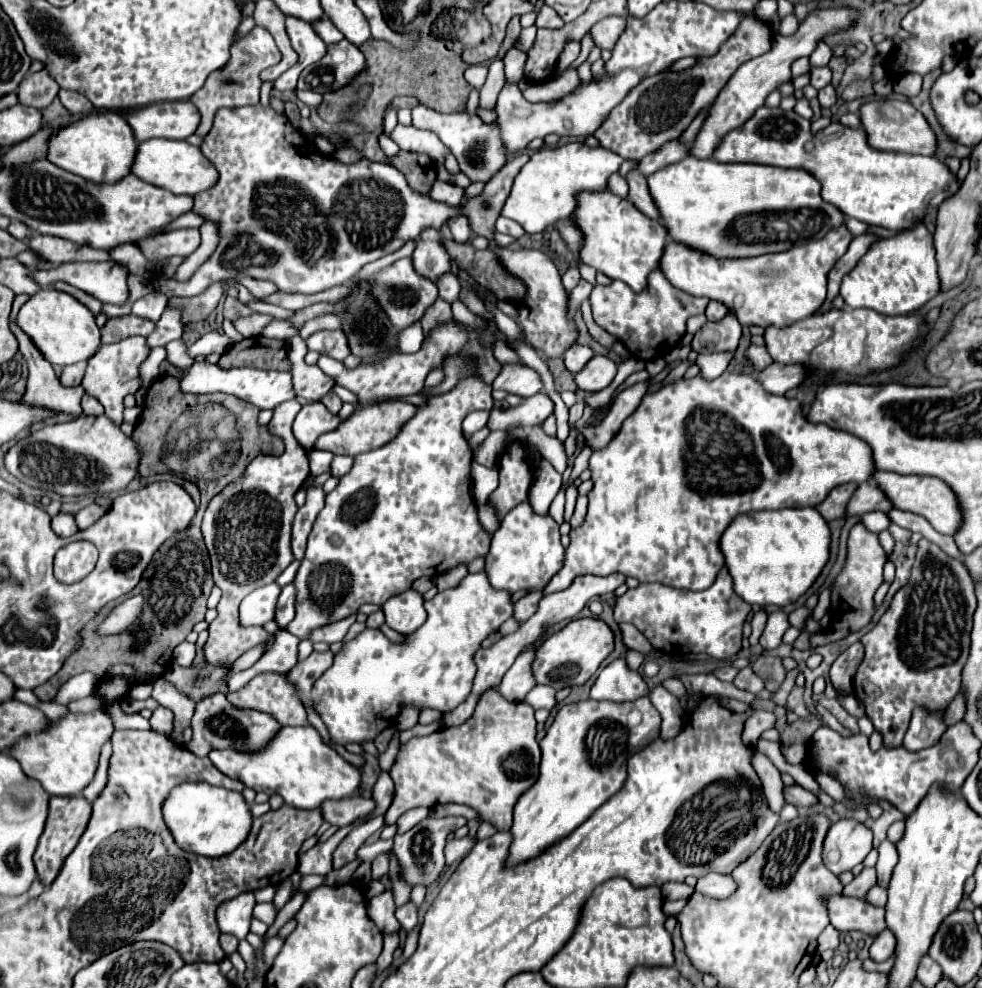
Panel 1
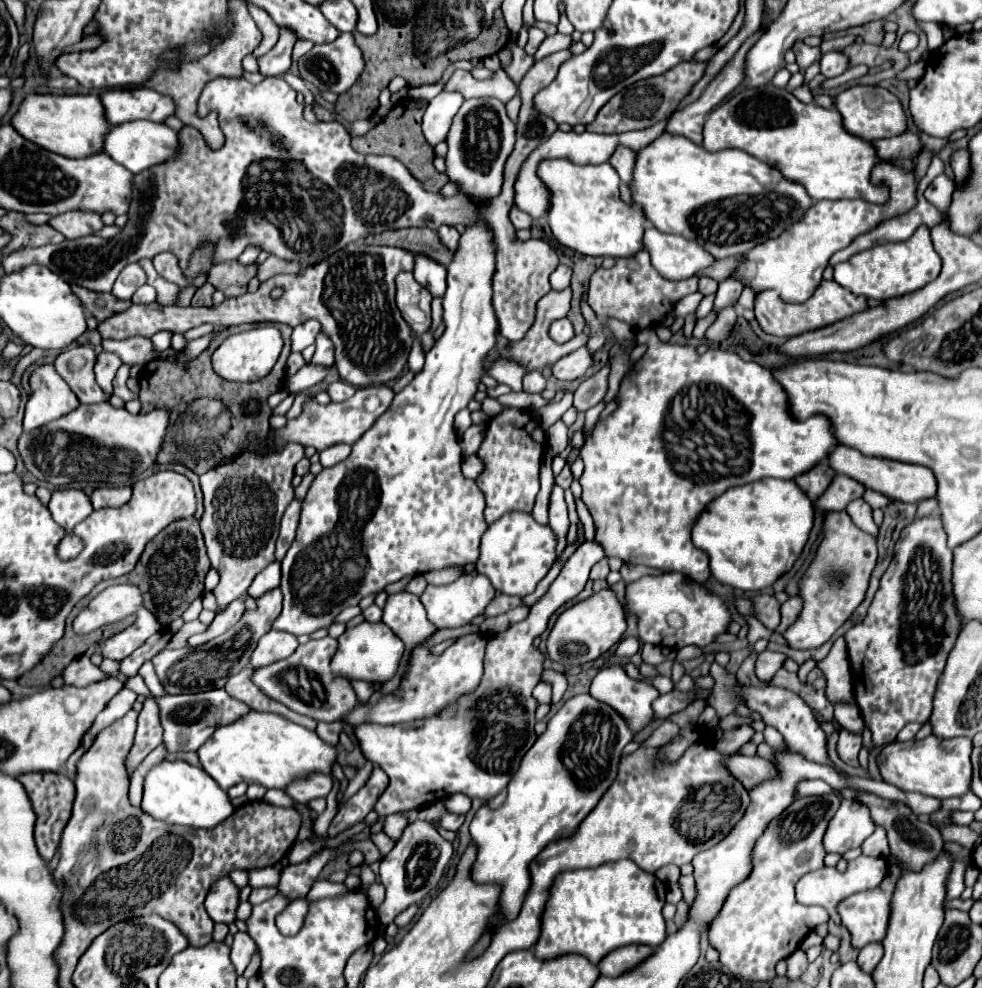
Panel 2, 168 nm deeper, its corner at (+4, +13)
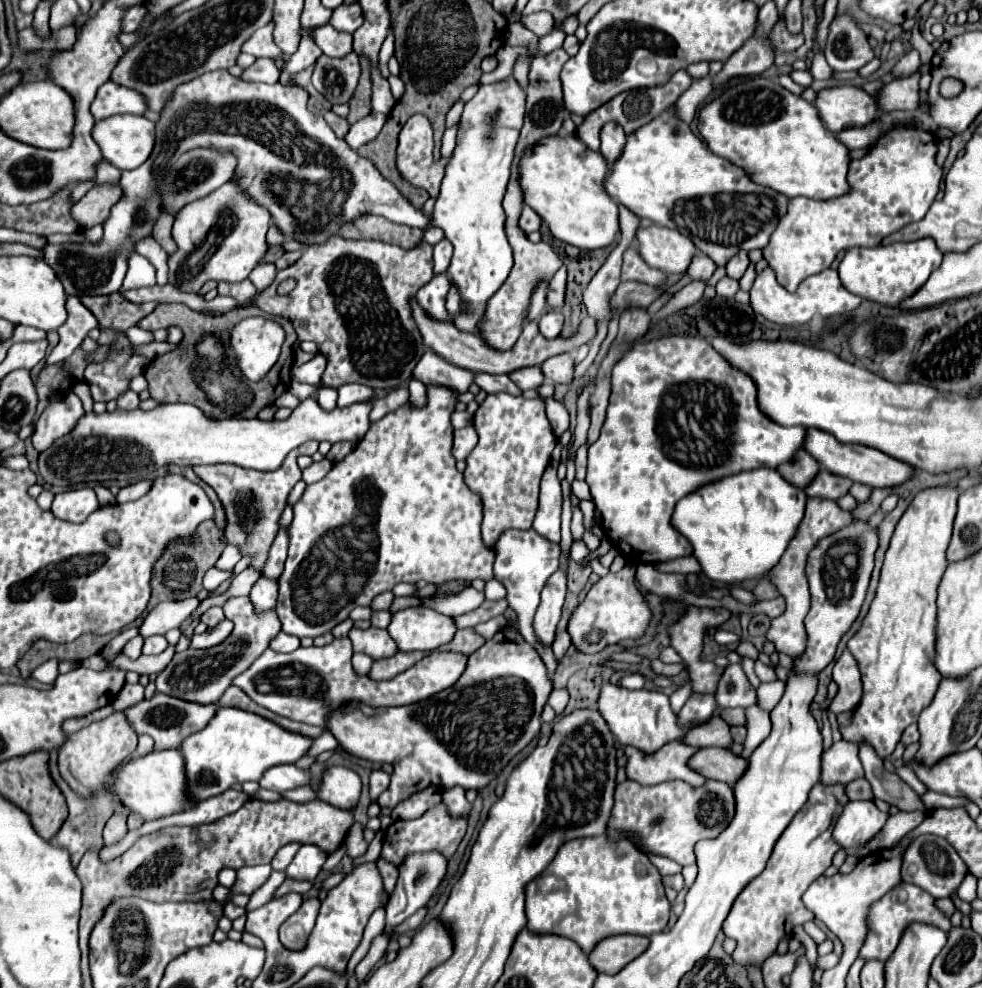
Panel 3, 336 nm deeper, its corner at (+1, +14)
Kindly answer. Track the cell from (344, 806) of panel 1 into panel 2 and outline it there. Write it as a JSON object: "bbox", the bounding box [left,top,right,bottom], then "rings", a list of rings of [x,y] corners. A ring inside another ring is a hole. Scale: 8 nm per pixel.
{"bbox":[286,773,332,803],"rings":[[[316,773],[316,775],[310,775],[310,777],[304,779],[304,781],[292,783],[286,791],[288,791],[288,795],[294,797],[296,801],[308,803],[308,801],[312,801],[312,799],[326,797],[326,795],[332,791],[332,781],[330,781],[330,777],[326,777],[326,775],[322,775],[322,773]]]}

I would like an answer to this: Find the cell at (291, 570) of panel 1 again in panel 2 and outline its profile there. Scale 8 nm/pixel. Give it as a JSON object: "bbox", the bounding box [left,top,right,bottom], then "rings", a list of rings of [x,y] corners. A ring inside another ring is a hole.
{"bbox":[248,561,280,599],"rings":[[[274,561],[274,563],[268,565],[262,573],[256,575],[256,579],[252,581],[248,593],[250,593],[254,599],[258,599],[262,593],[266,593],[266,591],[270,591],[270,589],[274,589],[274,587],[278,587],[278,585],[280,585],[280,561]]]}

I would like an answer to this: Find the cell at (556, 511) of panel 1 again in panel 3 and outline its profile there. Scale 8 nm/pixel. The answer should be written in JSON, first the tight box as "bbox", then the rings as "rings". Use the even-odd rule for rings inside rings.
{"bbox":[533,570,567,646],"rings":[[[557,570],[545,584],[541,592],[541,604],[533,618],[535,636],[541,640],[539,644],[551,646],[555,638],[555,628],[561,618],[561,608],[567,592],[567,576],[563,570]]]}

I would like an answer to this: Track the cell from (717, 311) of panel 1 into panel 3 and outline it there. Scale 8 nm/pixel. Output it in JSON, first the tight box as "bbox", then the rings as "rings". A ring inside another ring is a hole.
{"bbox":[687,252,715,282],"rings":[[[697,252],[695,260],[691,260],[687,268],[687,274],[693,280],[705,280],[705,282],[713,276],[713,272],[715,272],[715,262],[709,256],[703,256],[703,252]]]}

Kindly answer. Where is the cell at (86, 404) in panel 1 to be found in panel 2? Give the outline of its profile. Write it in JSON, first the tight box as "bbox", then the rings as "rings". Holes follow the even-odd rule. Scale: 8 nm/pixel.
{"bbox":[54,345,108,403],"rings":[[[76,345],[72,349],[66,349],[54,361],[56,371],[70,385],[80,403],[108,401],[108,395],[94,379],[92,371],[94,363],[96,363],[96,351],[86,345]]]}

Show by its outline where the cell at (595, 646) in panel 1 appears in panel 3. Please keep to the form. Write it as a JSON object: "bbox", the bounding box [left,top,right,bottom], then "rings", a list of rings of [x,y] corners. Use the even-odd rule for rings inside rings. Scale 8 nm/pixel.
{"bbox":[567,566,653,654],"rings":[[[625,566],[617,574],[603,576],[587,592],[587,598],[577,606],[577,610],[573,612],[573,616],[567,624],[567,632],[571,636],[571,642],[581,652],[595,654],[595,652],[603,650],[605,646],[619,644],[621,640],[629,640],[629,638],[635,640],[635,638],[641,638],[645,634],[653,614],[649,610],[645,596],[635,588],[633,574],[635,574],[633,566]]]}

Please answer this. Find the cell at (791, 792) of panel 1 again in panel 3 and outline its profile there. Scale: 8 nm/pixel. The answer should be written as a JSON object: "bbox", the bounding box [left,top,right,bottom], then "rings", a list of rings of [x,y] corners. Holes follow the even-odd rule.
{"bbox":[691,748,747,786],"rings":[[[699,748],[699,752],[691,756],[691,768],[705,778],[733,786],[745,772],[747,760],[727,752],[725,748]]]}

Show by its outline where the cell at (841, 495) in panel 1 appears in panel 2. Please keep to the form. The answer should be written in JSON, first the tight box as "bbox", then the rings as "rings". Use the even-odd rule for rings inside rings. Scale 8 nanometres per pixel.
{"bbox":[794,461,836,501],"rings":[[[822,461],[808,473],[796,477],[794,481],[808,497],[812,497],[812,501],[818,501],[824,495],[824,491],[828,489],[828,485],[832,483],[832,477],[836,477],[836,471],[826,461]]]}

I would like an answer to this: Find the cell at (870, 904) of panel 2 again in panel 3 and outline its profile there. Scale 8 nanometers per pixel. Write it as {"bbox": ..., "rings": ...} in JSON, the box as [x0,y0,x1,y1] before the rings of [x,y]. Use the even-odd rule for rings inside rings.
{"bbox":[859,882,951,960],"rings":[[[901,882],[899,886],[895,886],[889,894],[885,894],[881,900],[877,900],[871,906],[869,912],[869,934],[867,940],[859,952],[861,958],[865,960],[889,960],[891,954],[895,952],[903,932],[907,930],[907,926],[915,924],[915,922],[923,922],[923,924],[935,924],[937,928],[941,928],[945,934],[951,930],[951,920],[947,916],[943,916],[937,908],[935,908],[935,898],[931,894],[927,894],[925,890],[913,886],[913,884],[905,884]]]}

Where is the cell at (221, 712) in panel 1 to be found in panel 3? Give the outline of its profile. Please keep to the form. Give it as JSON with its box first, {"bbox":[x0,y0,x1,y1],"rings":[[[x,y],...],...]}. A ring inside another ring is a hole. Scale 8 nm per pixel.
{"bbox":[123,694,217,750],"rings":[[[153,694],[151,698],[141,700],[137,706],[125,708],[123,714],[127,716],[127,722],[135,728],[135,734],[147,734],[155,740],[155,750],[167,750],[167,748],[179,748],[179,740],[187,738],[191,732],[201,730],[215,714],[217,706],[215,704],[193,704],[193,702],[185,702],[179,698],[171,698],[165,694]]]}

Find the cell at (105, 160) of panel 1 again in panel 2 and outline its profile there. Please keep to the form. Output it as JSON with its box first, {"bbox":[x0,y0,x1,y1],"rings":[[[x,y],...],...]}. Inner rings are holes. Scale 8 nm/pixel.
{"bbox":[12,93,110,159],"rings":[[[98,93],[86,95],[28,95],[12,117],[12,127],[28,141],[70,159],[96,155],[104,147],[104,137],[110,131],[106,111]]]}

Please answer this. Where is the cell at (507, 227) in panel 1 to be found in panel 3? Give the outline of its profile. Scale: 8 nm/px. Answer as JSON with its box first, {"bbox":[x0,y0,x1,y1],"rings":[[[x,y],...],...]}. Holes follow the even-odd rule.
{"bbox":[519,204,541,232],"rings":[[[523,204],[523,212],[521,212],[521,218],[519,218],[519,226],[523,232],[535,232],[541,228],[541,218],[537,212],[533,212],[533,208],[529,208],[527,204]]]}

